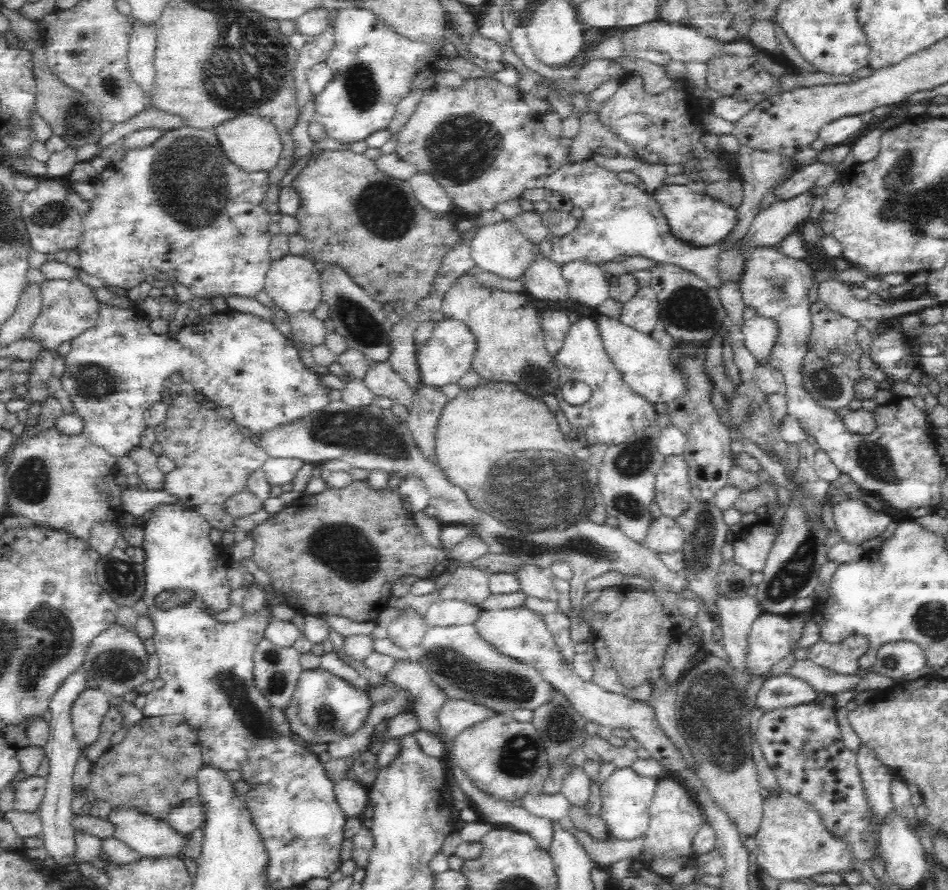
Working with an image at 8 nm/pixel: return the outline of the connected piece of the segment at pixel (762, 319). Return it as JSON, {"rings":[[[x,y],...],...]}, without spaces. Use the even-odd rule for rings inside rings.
{"rings":[[[756,313],[754,318],[748,318],[743,322],[742,332],[746,347],[760,362],[762,358],[768,358],[771,355],[780,335],[780,327],[774,317]]]}

